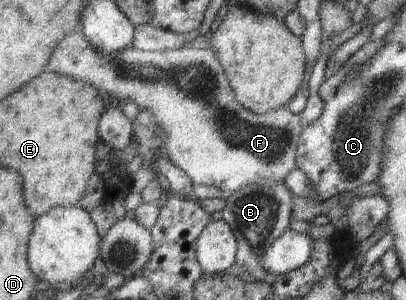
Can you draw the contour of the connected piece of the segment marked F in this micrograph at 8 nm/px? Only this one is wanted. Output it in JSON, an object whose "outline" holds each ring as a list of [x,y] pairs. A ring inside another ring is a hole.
{"outline":[[[79,24],[75,34],[65,36],[59,42],[44,72],[57,72],[77,82],[87,82],[121,103],[132,101],[149,110],[155,116],[155,122],[167,134],[169,160],[189,176],[193,188],[192,195],[195,198],[226,200],[231,194],[235,194],[235,190],[253,184],[259,184],[259,189],[266,190],[268,187],[261,185],[261,182],[286,184],[287,176],[297,168],[298,142],[304,130],[299,105],[277,108],[265,114],[247,110],[247,107],[236,99],[227,73],[213,48],[197,49],[185,45],[175,50],[143,51],[133,47],[121,52],[117,58],[109,60],[91,46],[91,42],[83,34],[82,24]]]}

